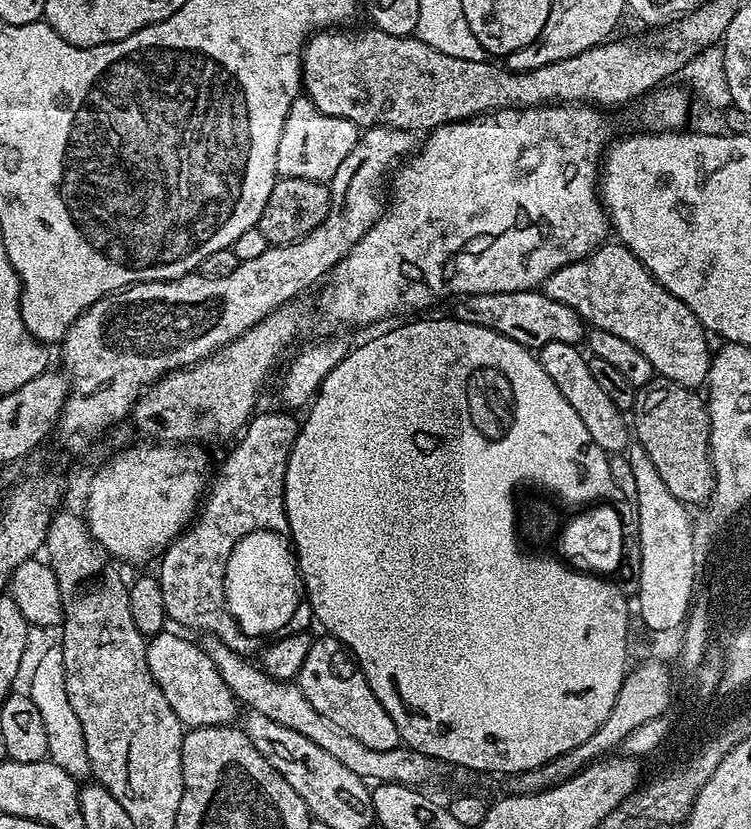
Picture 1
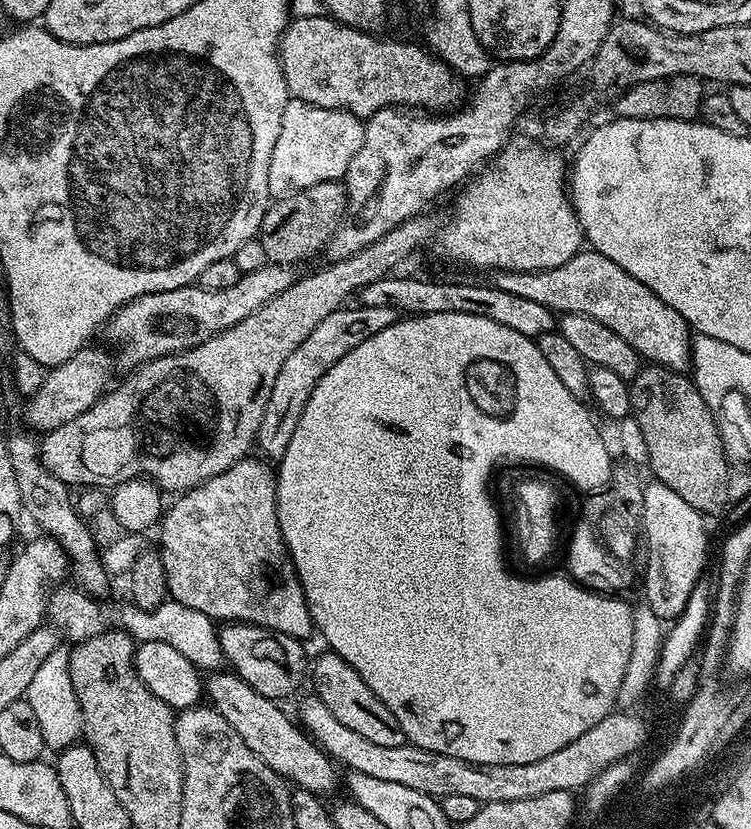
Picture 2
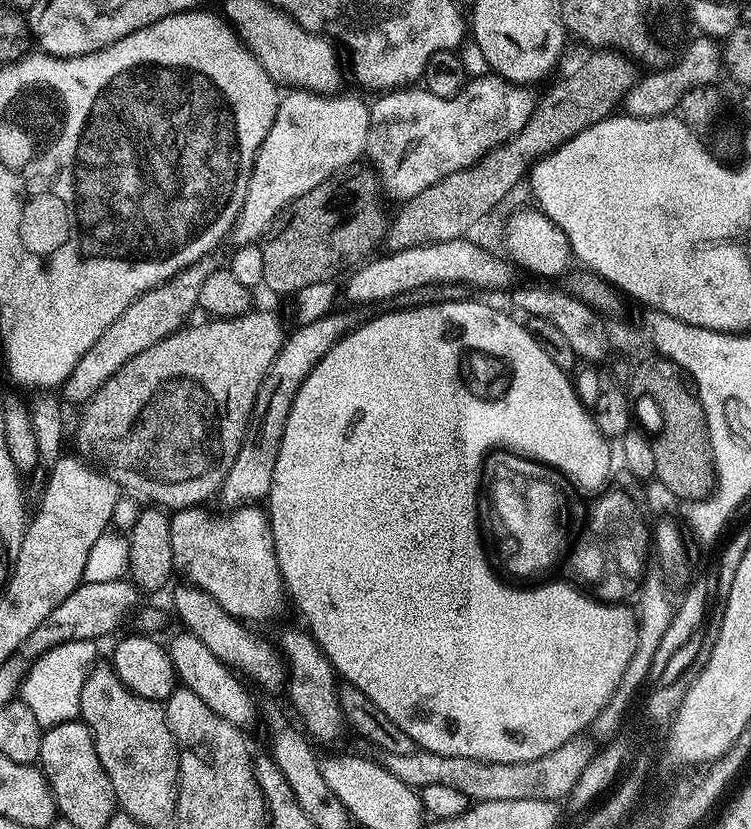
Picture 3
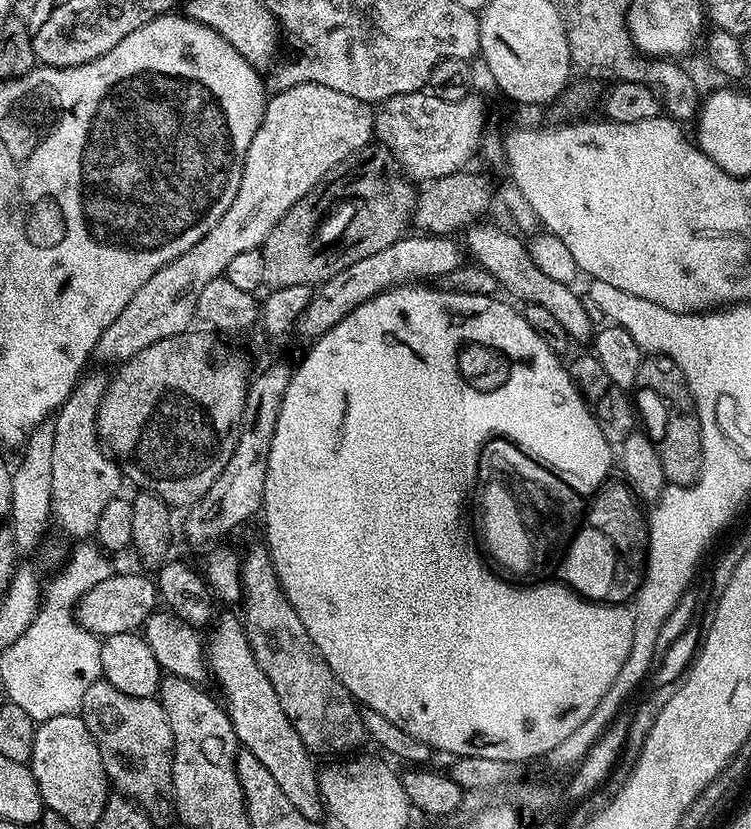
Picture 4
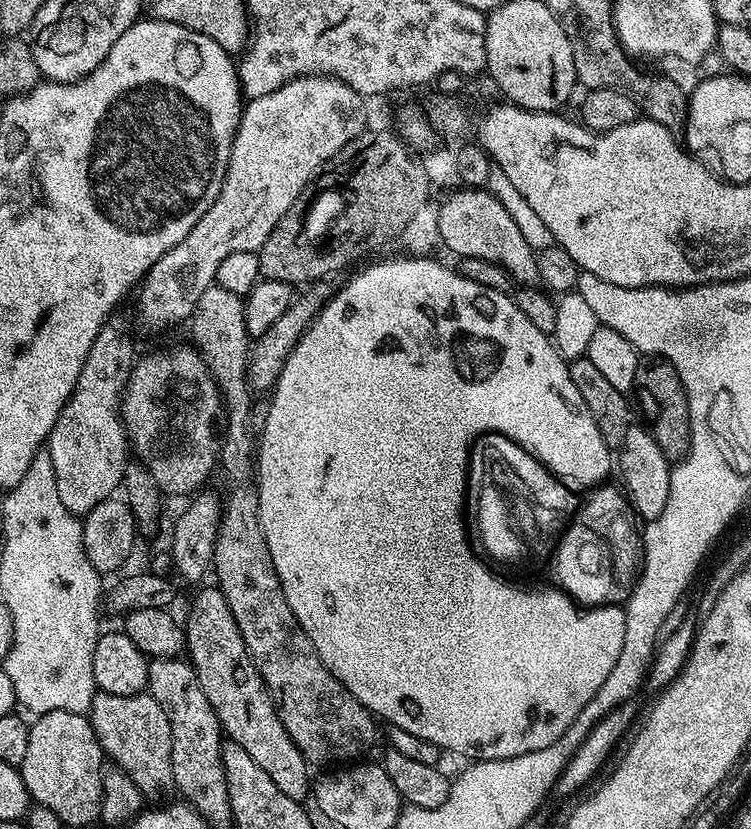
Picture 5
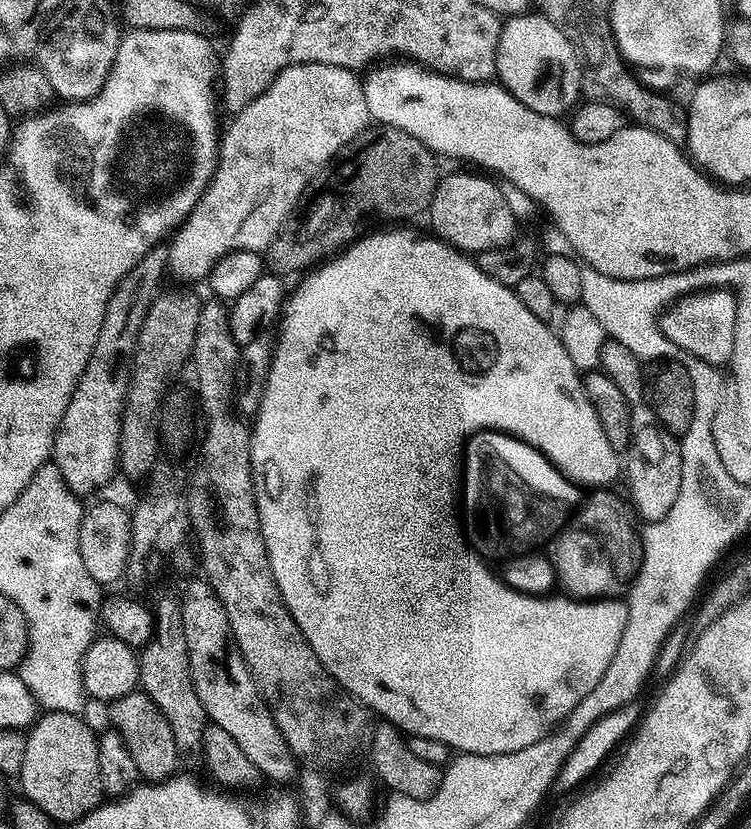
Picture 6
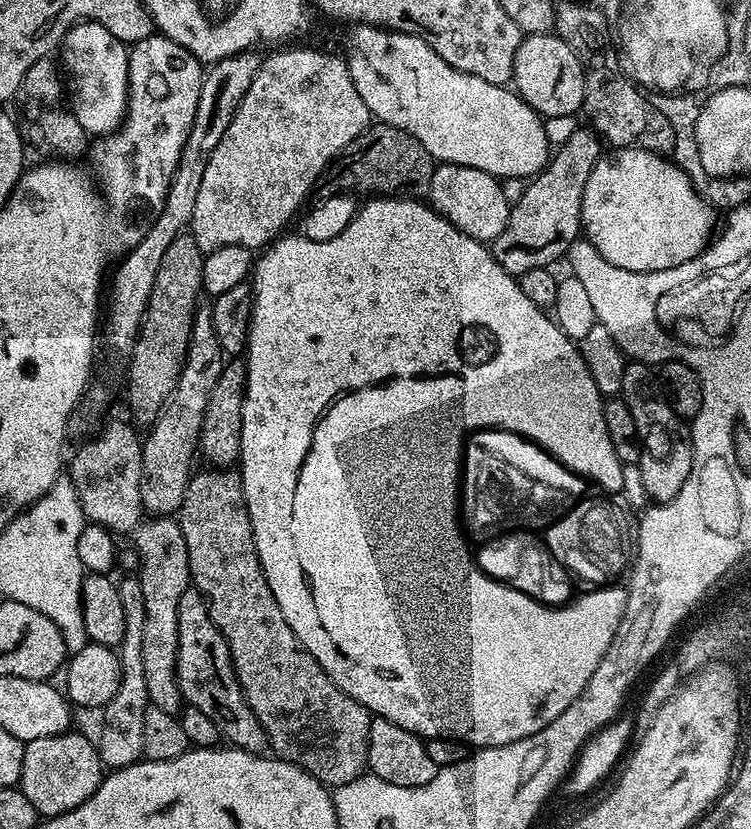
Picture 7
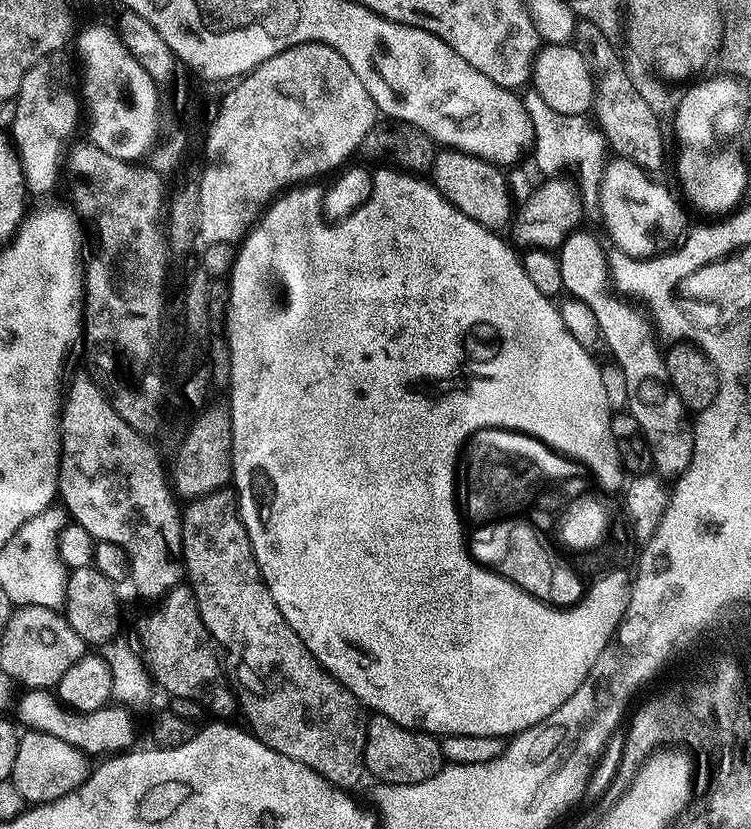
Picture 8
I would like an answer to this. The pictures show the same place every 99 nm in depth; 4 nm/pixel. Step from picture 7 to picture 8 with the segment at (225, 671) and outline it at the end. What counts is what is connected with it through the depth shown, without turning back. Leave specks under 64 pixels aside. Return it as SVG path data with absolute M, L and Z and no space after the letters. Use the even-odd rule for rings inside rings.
M181 582L172 588L159 601L158 607L150 613L144 620L144 625L140 628L139 647L142 649L142 655L145 664L148 665L148 671L152 673L153 681L160 684L168 691L169 697L194 698L200 702L200 707L212 712L216 718L232 718L237 715L238 701L235 692L230 687L230 681L222 667L221 657L218 655L218 649L212 639L212 635L206 630L206 626L200 617L198 602L195 594L187 583Z

